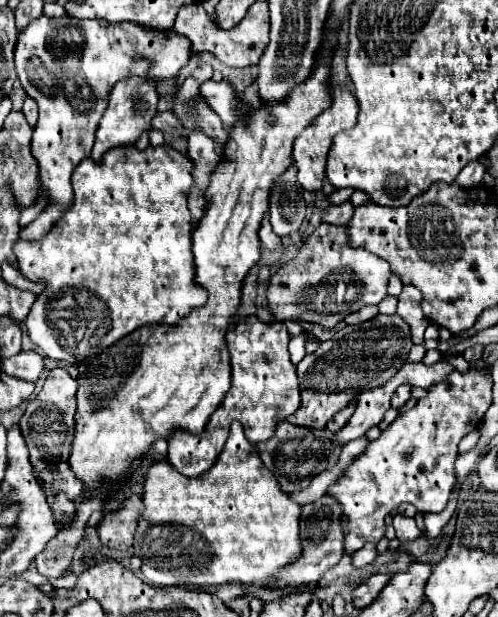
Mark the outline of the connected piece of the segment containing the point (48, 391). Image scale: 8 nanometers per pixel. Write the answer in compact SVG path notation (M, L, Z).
M52 369L46 377L46 383L42 391L36 395L36 399L28 401L28 407L20 419L20 431L26 439L28 451L30 451L30 463L36 471L38 481L42 481L44 493L48 499L52 499L58 493L66 493L68 499L76 499L82 495L82 481L74 479L74 473L70 471L70 443L62 441L62 435L72 437L74 435L74 415L76 415L76 389L78 383L68 375L66 369Z

